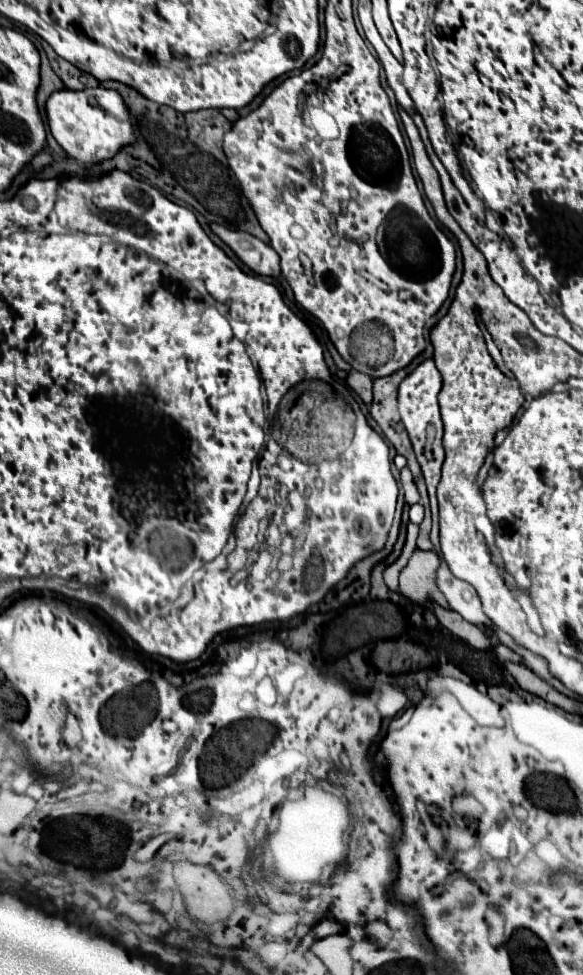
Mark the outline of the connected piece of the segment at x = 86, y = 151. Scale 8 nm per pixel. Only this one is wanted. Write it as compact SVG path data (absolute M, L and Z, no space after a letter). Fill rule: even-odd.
M97 87L83 91L55 91L47 101L47 117L55 141L81 165L99 165L105 159L113 159L123 147L137 143L129 105L115 89Z

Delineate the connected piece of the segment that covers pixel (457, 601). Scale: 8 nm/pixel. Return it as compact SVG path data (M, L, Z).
M441 561L441 569L437 571L437 585L443 591L443 595L449 601L449 607L457 611L463 619L467 619L473 625L489 625L489 619L485 619L485 613L481 609L481 601L477 591L467 583L455 579L451 575L449 567L445 561Z

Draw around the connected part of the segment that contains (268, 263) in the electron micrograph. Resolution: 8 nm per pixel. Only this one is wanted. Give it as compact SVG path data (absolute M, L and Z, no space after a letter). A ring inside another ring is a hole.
M211 225L211 229L239 255L239 259L249 265L259 275L277 277L279 269L279 255L271 245L265 245L257 237L243 233L243 231L229 231L221 225Z

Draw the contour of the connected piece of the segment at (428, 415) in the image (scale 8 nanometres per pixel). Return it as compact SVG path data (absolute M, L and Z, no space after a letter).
M425 359L423 363L419 363L399 385L399 413L403 419L403 425L409 433L409 439L413 443L417 461L421 465L425 483L427 483L427 491L429 491L429 501L431 501L431 513L433 513L433 529L431 529L431 543L435 547L435 551L441 555L439 551L439 515L437 515L437 497L435 497L435 489L441 477L441 465L445 459L445 451L443 451L443 423L441 423L441 413L439 413L439 405L437 405L437 395L441 391L443 385L443 377L439 373L439 369L435 367L433 359Z

